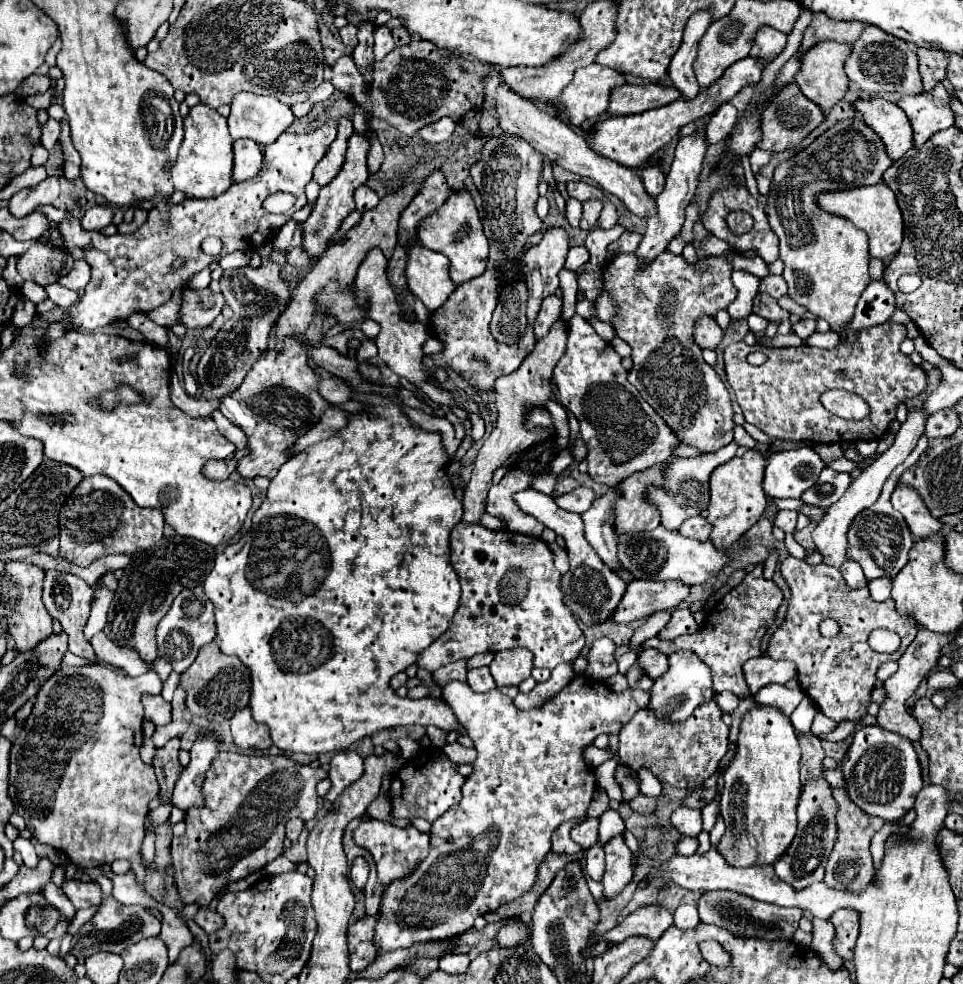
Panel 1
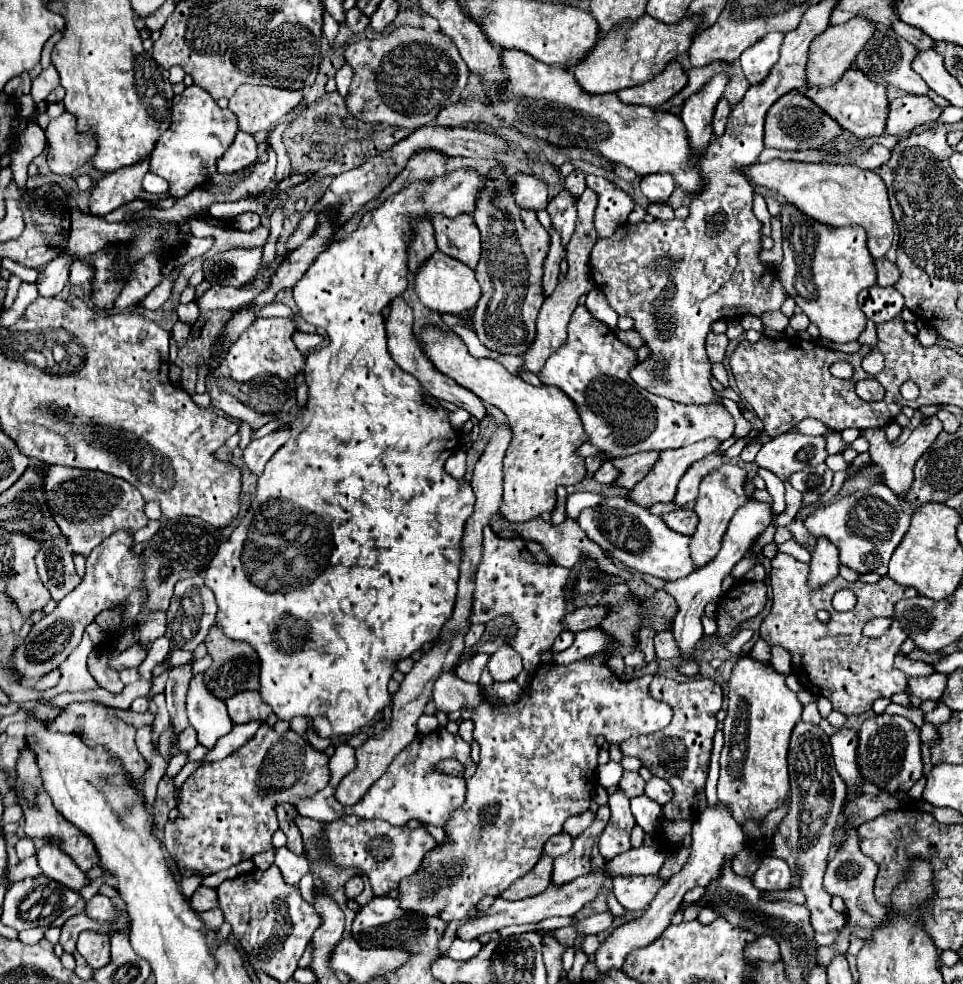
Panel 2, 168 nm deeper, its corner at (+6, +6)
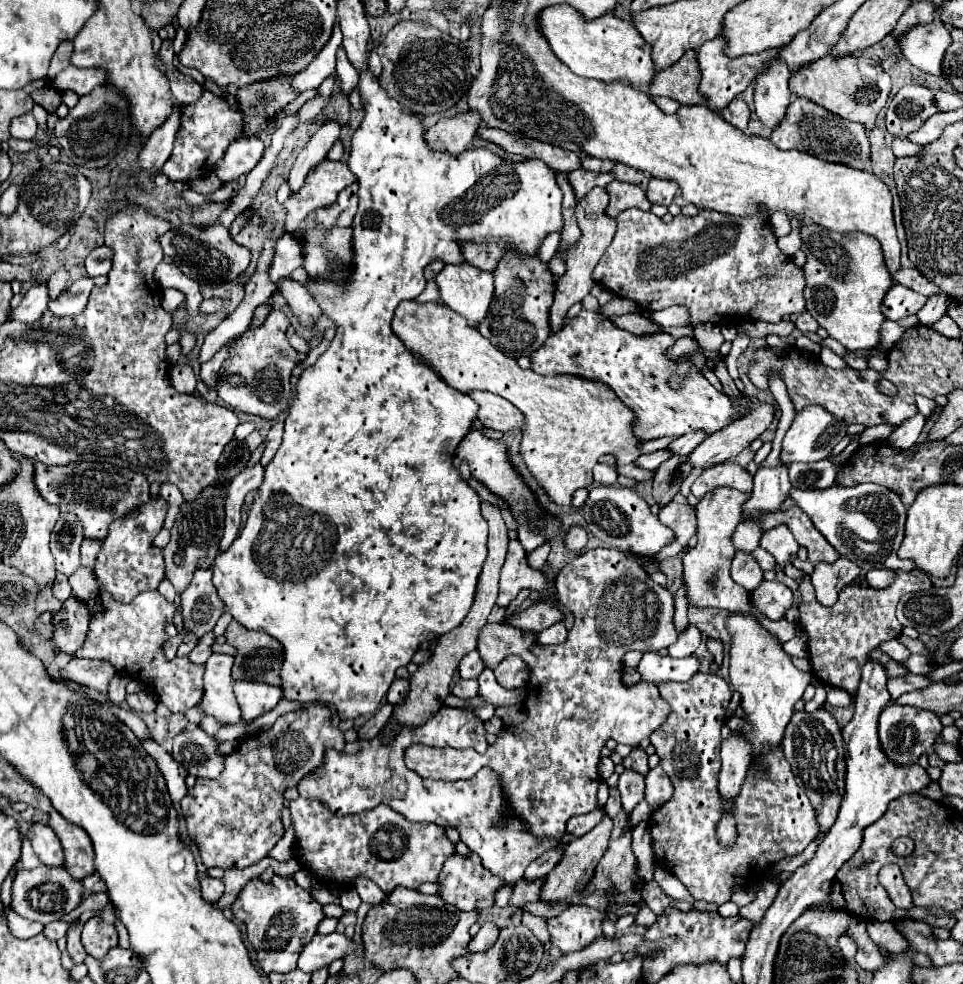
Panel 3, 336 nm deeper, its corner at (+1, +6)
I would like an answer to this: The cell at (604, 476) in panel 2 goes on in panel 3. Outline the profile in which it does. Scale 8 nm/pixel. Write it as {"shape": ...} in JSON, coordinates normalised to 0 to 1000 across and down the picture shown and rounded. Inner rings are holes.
{"shape":[[[688,457],[678,459],[678,461],[666,461],[666,463],[661,465],[661,474],[670,476],[670,478],[680,478],[680,476],[682,476],[686,470],[691,470],[695,463],[697,463],[697,461],[695,461],[695,459],[688,459]]]}

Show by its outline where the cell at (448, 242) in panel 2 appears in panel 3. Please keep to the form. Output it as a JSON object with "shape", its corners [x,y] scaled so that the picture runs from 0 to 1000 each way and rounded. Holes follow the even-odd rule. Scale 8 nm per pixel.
{"shape":[[[479,246],[479,258],[489,270],[512,276],[522,256],[516,246]]]}

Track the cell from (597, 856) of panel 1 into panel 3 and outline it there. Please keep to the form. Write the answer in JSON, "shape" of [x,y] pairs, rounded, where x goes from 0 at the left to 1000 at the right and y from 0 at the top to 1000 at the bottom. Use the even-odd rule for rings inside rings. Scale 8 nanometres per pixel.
{"shape":[[[666,915],[666,917],[661,917],[661,921],[664,921],[664,927],[661,927],[661,933],[659,933],[659,937],[664,939],[664,941],[676,941],[680,935],[682,935],[682,931],[680,931],[680,927],[678,925],[674,925],[674,921]]]}

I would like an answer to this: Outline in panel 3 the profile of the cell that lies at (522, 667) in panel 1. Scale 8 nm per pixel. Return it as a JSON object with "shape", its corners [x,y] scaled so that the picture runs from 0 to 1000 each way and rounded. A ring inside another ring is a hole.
{"shape":[[[526,667],[512,681],[516,693],[524,699],[539,699],[549,693],[549,677],[539,667]]]}

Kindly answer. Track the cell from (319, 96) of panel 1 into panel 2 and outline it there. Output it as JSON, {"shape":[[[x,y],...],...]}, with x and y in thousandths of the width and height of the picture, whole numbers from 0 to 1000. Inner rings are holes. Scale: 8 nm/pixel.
{"shape":[[[355,67],[355,69],[349,73],[349,85],[351,85],[351,93],[353,93],[353,98],[359,98],[359,96],[361,96],[366,77],[368,77],[368,71],[366,71],[363,67]]]}

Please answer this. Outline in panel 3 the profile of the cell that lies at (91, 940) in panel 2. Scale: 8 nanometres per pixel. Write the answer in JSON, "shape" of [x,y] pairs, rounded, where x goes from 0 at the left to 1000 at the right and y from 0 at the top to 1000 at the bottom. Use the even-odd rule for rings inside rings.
{"shape":[[[99,931],[88,937],[84,957],[92,972],[105,974],[109,972],[117,961],[121,961],[121,945],[115,937],[111,937],[105,931]]]}

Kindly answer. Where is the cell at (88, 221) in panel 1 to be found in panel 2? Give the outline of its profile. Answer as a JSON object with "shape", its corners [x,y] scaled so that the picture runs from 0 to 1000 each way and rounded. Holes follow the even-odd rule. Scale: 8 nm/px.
{"shape":[[[150,161],[137,169],[129,169],[110,177],[98,191],[93,199],[93,215],[98,220],[110,220],[112,215],[133,207],[137,203],[163,204],[171,202],[174,194],[165,198],[153,196],[147,192],[147,181],[154,175],[156,161]]]}

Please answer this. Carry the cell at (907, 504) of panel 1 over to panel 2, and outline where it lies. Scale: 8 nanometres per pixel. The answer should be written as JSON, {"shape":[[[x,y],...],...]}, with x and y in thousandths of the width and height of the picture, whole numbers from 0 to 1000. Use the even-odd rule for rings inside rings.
{"shape":[[[966,423],[966,425],[962,425],[960,431],[955,431],[953,435],[947,437],[945,445],[943,445],[937,453],[926,453],[926,451],[920,447],[918,435],[901,435],[901,437],[895,439],[895,443],[903,449],[901,461],[903,461],[906,470],[910,470],[912,474],[916,474],[916,478],[918,478],[920,494],[922,494],[928,502],[939,504],[941,498],[943,498],[945,492],[947,492],[947,476],[949,476],[951,467],[953,467],[953,465],[960,461],[960,457],[972,447],[972,443],[974,443],[976,439],[978,439],[978,429],[976,429],[972,423]]]}

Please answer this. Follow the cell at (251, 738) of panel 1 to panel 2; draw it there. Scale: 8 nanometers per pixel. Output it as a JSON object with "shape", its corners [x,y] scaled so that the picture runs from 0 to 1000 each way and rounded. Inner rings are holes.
{"shape":[[[247,703],[241,709],[235,711],[237,726],[243,732],[243,736],[258,736],[262,732],[272,732],[276,734],[282,722],[278,715],[272,711],[270,703]]]}

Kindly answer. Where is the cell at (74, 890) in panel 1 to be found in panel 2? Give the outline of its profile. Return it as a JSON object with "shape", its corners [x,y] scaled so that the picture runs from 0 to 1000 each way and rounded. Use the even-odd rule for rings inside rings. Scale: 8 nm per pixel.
{"shape":[[[54,856],[37,864],[37,874],[44,888],[58,896],[66,896],[66,900],[75,900],[75,904],[83,904],[91,898],[91,890]]]}

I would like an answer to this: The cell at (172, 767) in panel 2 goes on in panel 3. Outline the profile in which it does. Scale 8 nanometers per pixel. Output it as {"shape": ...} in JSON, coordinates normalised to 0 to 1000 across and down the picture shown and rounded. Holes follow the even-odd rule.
{"shape":[[[209,740],[192,742],[180,752],[180,772],[200,789],[225,791],[232,783],[232,770],[225,766],[225,754]]]}

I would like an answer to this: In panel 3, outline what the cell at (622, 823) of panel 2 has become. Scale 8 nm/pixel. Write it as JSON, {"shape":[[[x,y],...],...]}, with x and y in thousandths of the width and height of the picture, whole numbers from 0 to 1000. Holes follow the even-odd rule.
{"shape":[[[649,783],[643,791],[643,805],[645,805],[645,817],[647,817],[647,823],[651,827],[651,837],[649,837],[649,843],[655,841],[655,825],[657,821],[668,813],[668,803],[670,803],[670,791],[661,785],[655,785],[655,783]]]}

